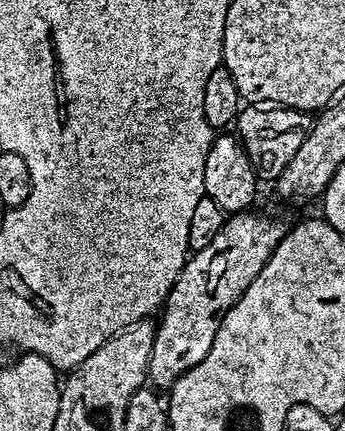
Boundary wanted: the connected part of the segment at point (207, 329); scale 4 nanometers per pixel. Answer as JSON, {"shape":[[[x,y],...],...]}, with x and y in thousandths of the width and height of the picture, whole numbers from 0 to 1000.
{"shape":[[[701,492],[667,497],[652,508],[646,529],[635,529],[635,548],[600,566],[600,575],[568,582],[539,606],[519,631],[507,659],[478,689],[478,708],[461,729],[449,789],[438,798],[432,828],[432,875],[458,907],[487,907],[600,817],[612,817],[612,798],[623,798],[623,770],[635,770],[635,752],[646,733],[716,677],[728,650],[751,640],[751,631],[774,613],[774,603],[797,585],[803,568],[832,541],[803,506],[780,497],[733,497]]]}

